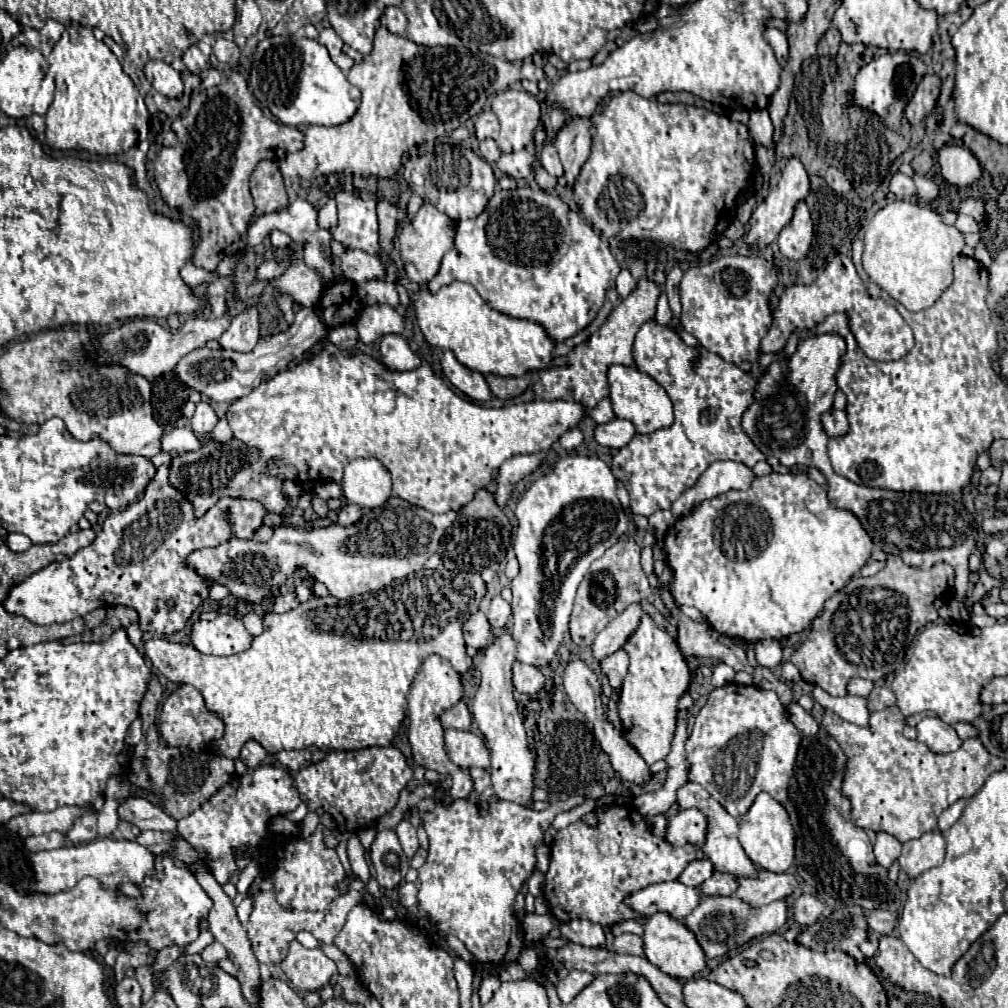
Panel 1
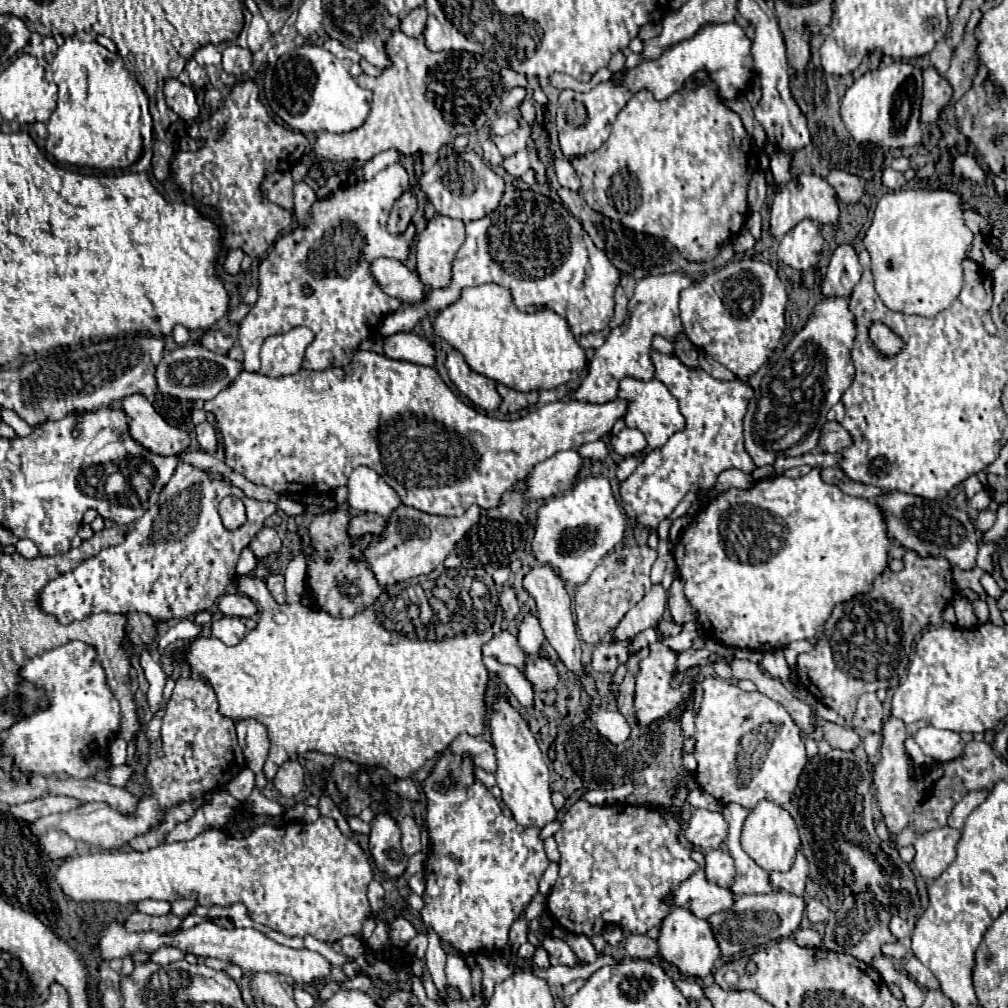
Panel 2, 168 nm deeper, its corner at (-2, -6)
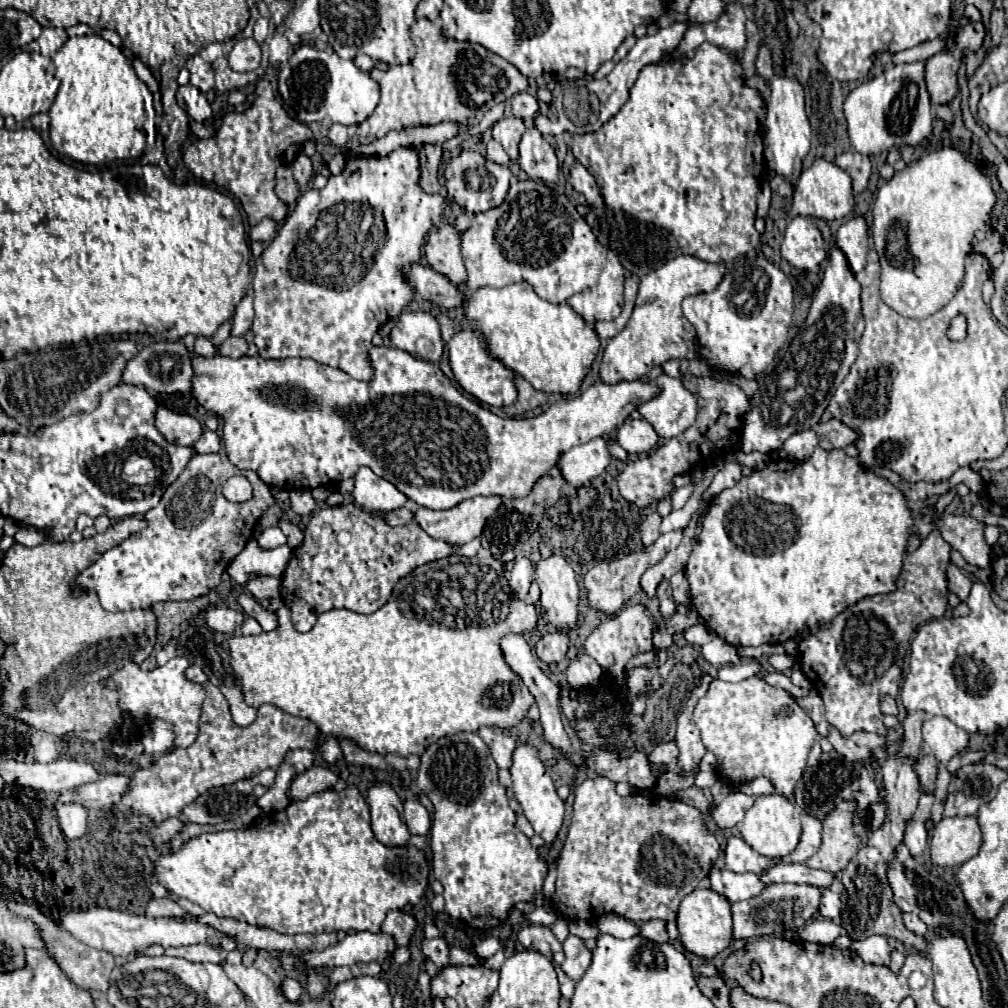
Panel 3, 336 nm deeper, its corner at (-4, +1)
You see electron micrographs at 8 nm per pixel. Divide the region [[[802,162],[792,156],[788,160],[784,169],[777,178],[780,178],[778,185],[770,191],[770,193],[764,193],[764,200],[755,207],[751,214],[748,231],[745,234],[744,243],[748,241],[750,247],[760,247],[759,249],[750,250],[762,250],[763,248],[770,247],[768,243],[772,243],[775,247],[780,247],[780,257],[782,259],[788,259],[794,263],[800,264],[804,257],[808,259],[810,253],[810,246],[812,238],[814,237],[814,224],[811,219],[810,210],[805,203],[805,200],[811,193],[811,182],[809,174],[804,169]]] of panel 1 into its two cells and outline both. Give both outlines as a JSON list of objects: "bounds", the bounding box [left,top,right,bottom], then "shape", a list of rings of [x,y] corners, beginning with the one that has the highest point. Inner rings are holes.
[{"bounds":[744,156,811,250],"shape":[[[792,156],[788,160],[784,169],[777,178],[780,178],[778,185],[770,191],[770,193],[764,193],[764,200],[755,207],[753,213],[751,214],[748,231],[745,234],[744,243],[748,241],[750,247],[760,247],[759,249],[750,250],[762,250],[763,248],[770,247],[768,243],[776,243],[776,239],[780,234],[780,231],[790,223],[792,217],[794,216],[794,210],[796,210],[796,205],[798,203],[805,201],[811,193],[811,182],[809,179],[809,174],[804,169],[802,162]]]},{"bounds":[775,201,814,264],"shape":[[[802,201],[796,205],[794,216],[790,223],[780,231],[775,247],[780,247],[780,257],[800,264],[804,257],[808,259],[812,238],[814,237],[814,224],[810,210]]]}]

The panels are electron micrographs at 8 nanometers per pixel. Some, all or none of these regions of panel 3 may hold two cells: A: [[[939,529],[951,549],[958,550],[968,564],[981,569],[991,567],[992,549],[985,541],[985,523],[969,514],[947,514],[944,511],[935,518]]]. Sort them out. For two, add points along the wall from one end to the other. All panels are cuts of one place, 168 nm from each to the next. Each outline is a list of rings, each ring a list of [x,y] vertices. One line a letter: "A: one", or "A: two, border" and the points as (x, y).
A: one

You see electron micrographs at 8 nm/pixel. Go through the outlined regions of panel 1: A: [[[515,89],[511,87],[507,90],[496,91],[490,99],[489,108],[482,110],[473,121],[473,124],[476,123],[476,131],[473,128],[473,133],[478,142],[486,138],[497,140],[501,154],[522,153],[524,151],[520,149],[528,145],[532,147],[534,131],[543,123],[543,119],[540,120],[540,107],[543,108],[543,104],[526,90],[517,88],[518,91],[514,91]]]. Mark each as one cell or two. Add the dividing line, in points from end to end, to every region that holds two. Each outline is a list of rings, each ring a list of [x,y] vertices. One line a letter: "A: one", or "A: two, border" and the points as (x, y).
A: two, border (488, 108), (498, 119), (499, 130), (497, 139)

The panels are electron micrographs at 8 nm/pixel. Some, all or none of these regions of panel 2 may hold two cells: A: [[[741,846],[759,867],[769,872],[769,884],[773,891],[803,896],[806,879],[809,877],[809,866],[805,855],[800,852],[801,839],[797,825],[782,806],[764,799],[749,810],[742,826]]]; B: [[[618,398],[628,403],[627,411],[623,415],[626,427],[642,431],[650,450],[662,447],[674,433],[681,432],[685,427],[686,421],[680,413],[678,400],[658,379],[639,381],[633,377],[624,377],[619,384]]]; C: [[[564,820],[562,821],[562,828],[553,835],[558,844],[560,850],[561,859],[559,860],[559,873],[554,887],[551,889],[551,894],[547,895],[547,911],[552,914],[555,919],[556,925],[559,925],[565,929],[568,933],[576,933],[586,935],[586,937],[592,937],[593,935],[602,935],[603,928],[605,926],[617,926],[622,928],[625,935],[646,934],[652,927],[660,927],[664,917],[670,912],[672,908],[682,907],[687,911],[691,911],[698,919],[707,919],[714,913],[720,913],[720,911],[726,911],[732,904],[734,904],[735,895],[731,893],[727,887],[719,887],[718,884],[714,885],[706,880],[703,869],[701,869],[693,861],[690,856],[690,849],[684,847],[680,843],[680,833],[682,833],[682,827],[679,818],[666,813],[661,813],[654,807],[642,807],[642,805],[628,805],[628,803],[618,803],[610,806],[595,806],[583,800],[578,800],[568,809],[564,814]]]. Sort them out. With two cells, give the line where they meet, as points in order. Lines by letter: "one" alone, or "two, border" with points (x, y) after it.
A: two, border (799, 851), (789, 869), (784, 871), (772, 870), (769, 872)
B: one
C: two, border (700, 869), (676, 884), (669, 891), (665, 900), (673, 907)

